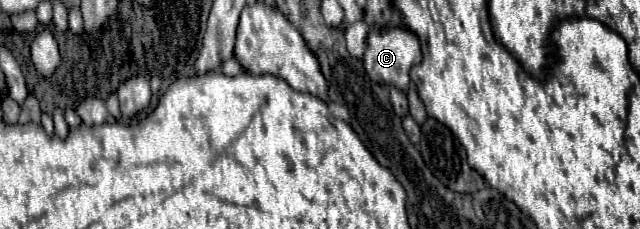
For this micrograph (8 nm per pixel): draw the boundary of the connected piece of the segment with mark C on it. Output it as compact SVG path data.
M392 27L392 29L384 29L384 31L370 29L362 63L364 63L366 73L372 77L372 81L382 83L382 85L398 85L398 89L406 93L408 85L410 85L408 71L412 65L416 65L420 61L422 61L420 43L418 43L416 35L412 35L408 29L404 29L404 27Z

